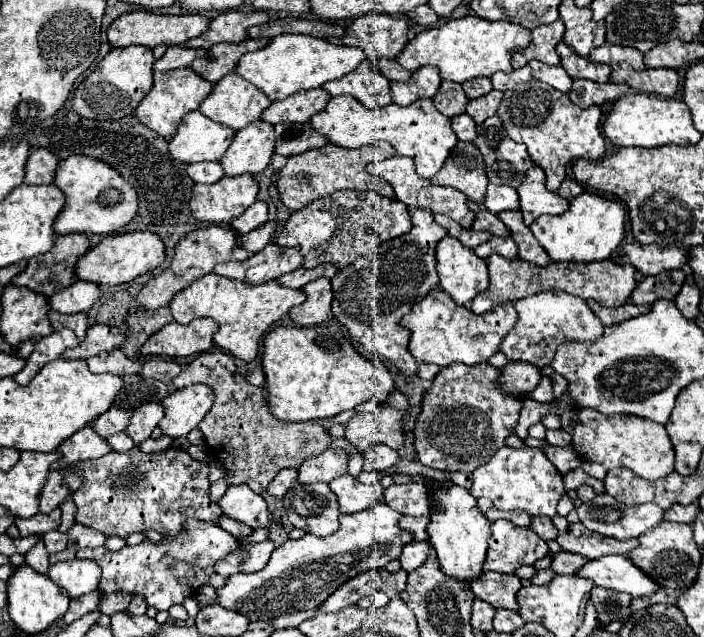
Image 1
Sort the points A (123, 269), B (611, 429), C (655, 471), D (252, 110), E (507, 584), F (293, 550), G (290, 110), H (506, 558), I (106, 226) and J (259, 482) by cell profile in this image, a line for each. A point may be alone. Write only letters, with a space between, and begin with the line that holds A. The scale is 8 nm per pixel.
A
B C
D
E
F
G
H
I
J

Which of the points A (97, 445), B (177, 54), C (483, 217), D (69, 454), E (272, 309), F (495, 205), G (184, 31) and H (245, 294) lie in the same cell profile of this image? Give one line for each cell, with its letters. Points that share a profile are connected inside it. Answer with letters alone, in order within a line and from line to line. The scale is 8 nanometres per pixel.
A D
B
C
E H
F
G

